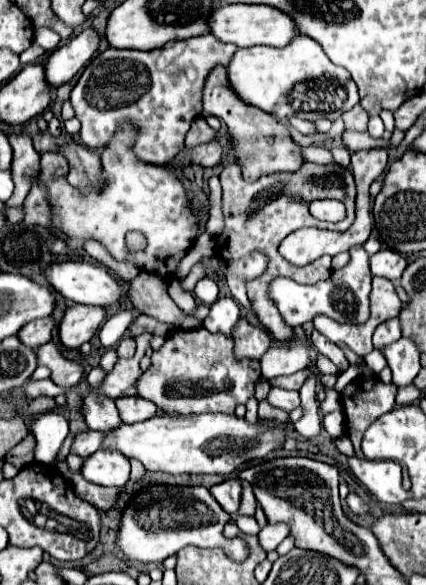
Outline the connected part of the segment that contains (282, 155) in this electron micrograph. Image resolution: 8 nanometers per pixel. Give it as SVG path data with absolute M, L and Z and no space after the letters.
M223 65L211 69L203 85L203 113L215 115L217 119L225 121L233 141L235 141L235 157L243 163L243 177L247 181L255 181L257 177L271 173L271 171L295 171L303 163L299 147L291 141L285 123L267 117L261 109L251 109L243 105L227 85L227 71Z

